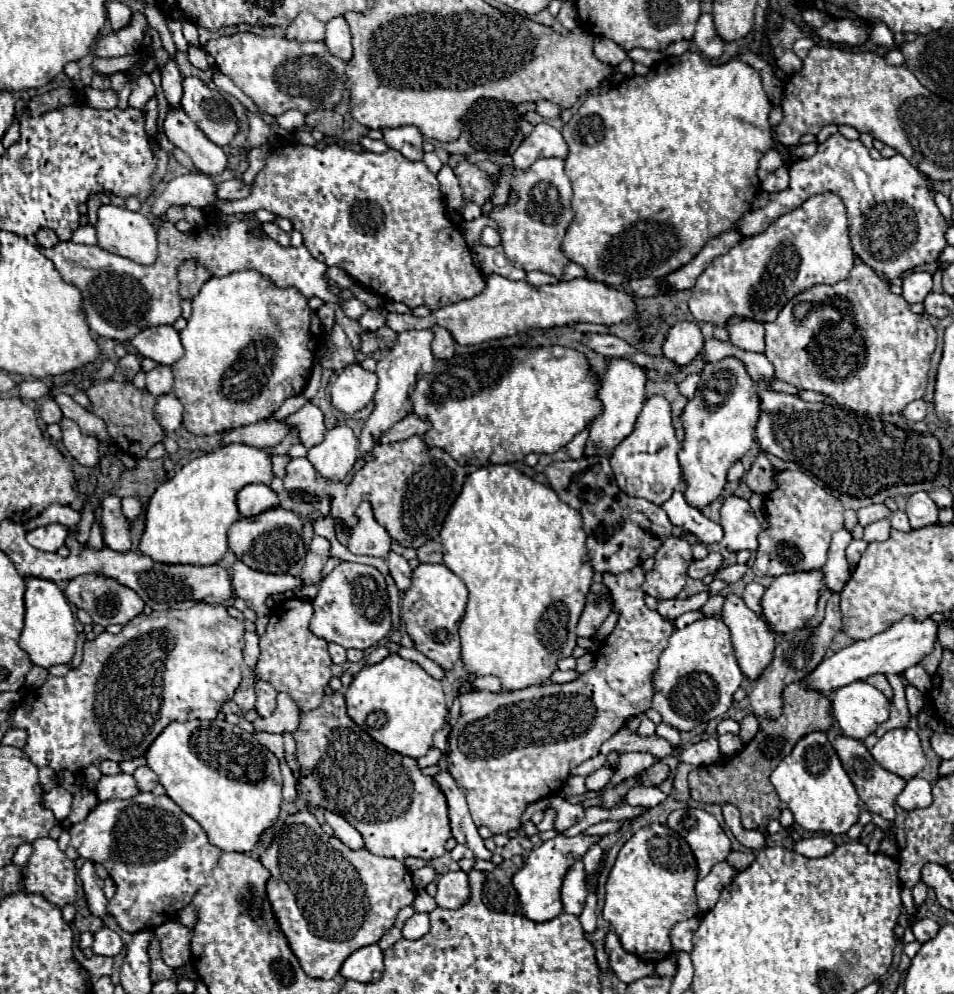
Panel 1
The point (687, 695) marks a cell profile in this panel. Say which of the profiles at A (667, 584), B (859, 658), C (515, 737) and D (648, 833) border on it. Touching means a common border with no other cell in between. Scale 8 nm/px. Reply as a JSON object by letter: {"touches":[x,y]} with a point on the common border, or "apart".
{"A":"apart","B":"apart","C":{"touches":[657,668]},"D":"apart"}

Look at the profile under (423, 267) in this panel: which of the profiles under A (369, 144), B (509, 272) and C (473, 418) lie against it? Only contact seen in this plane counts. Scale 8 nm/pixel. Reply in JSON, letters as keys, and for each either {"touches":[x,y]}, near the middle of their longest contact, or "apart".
{"A":{"touches":[376,152]},"B":{"touches":[475,265]},"C":"apart"}

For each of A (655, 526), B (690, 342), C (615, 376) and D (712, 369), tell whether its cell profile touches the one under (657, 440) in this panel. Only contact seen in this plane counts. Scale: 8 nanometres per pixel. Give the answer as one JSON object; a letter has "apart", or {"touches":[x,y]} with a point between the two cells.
{"A":{"touches":[623,490]},"B":"apart","C":{"touches":[633,427]},"D":{"touches":[680,466]}}

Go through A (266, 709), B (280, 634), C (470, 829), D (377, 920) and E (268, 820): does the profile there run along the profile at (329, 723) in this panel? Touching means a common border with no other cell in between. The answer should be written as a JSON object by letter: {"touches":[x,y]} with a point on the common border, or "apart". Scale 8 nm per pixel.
{"A":"apart","B":{"touches":[315,708]},"C":{"touches":[446,804]},"D":{"touches":[381,855]},"E":"apart"}

